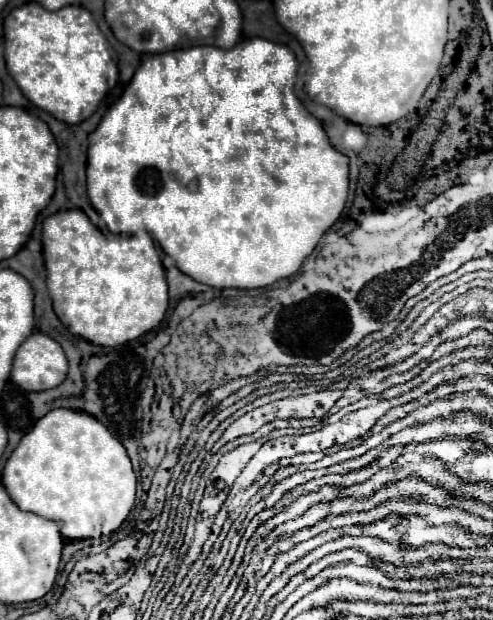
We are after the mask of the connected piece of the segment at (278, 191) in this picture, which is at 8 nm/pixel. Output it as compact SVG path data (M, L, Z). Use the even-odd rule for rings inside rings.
M259 37L241 41L231 49L199 45L149 55L135 71L121 99L107 110L99 127L89 135L91 151L86 166L87 193L91 205L107 223L108 230L111 233L127 233L129 227L145 227L145 231L149 231L159 241L161 249L175 259L177 267L185 275L219 289L259 289L293 275L305 257L313 253L321 235L339 219L349 189L349 159L331 145L321 121L313 117L295 97L295 77L297 61L293 51L285 45L277 45Z

